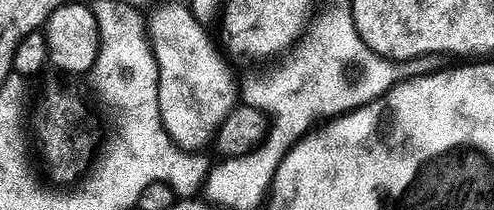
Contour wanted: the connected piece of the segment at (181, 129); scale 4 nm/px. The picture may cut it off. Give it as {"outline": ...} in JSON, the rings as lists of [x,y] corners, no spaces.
{"outline":[[[158,21],[151,22],[148,32],[154,47],[154,56],[158,63],[158,102],[160,103],[162,125],[170,138],[186,152],[201,152],[209,142],[215,140],[222,124],[229,117],[240,99],[238,79],[235,79],[229,65],[218,53],[208,31],[202,27],[187,28],[184,35],[174,33],[173,22],[162,29]]]}

